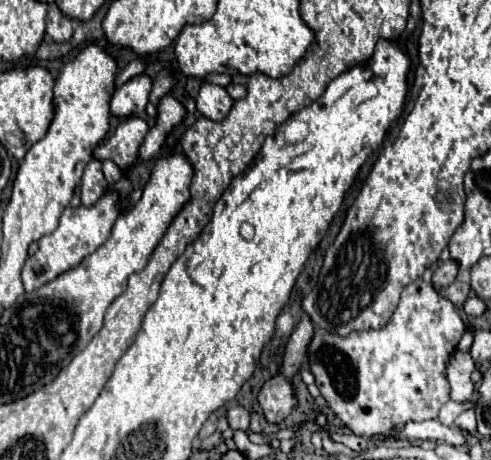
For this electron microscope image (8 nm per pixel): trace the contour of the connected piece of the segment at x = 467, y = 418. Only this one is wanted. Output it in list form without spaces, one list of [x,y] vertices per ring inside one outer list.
[[[465,410],[457,416],[455,420],[455,426],[467,434],[473,434],[475,432],[475,412],[473,410]]]

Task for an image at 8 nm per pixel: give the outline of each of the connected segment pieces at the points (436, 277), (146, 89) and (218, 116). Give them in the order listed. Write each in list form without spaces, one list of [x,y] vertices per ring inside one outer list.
[[[445,260],[445,262],[441,262],[439,268],[437,268],[435,274],[433,274],[433,286],[435,286],[437,290],[447,288],[447,286],[455,280],[457,270],[459,270],[459,264],[457,264],[455,260]]]
[[[141,74],[125,82],[121,88],[117,88],[111,96],[111,114],[117,118],[129,118],[129,116],[143,116],[145,106],[149,102],[151,92],[151,78]]]
[[[203,84],[197,96],[197,110],[207,116],[209,120],[221,122],[233,106],[233,98],[227,94],[225,88],[215,84]]]

